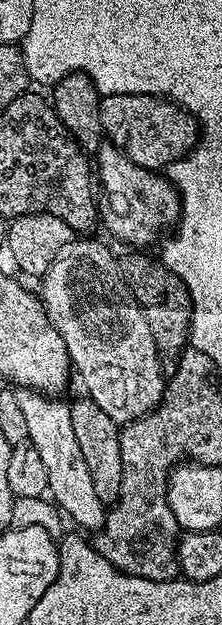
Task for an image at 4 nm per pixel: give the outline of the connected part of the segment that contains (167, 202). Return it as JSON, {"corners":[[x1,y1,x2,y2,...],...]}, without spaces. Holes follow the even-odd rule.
{"corners":[[104,143,100,145,97,154,97,185,103,188,97,197,97,208,102,224,107,224,107,229,119,241,124,241,127,247,147,247,150,241,158,242,159,229,174,226,179,219,179,195,175,191,175,186,167,180,166,176,150,169,142,169,139,165,134,165,116,145],[135,204,143,208,143,217,135,217]]}

